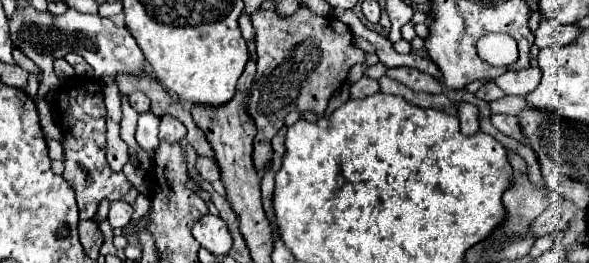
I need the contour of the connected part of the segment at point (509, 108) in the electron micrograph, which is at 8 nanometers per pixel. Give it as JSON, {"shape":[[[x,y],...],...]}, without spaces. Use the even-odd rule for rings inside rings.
{"shape":[[[505,95],[504,97],[489,103],[492,113],[517,116],[525,107],[525,96]]]}

